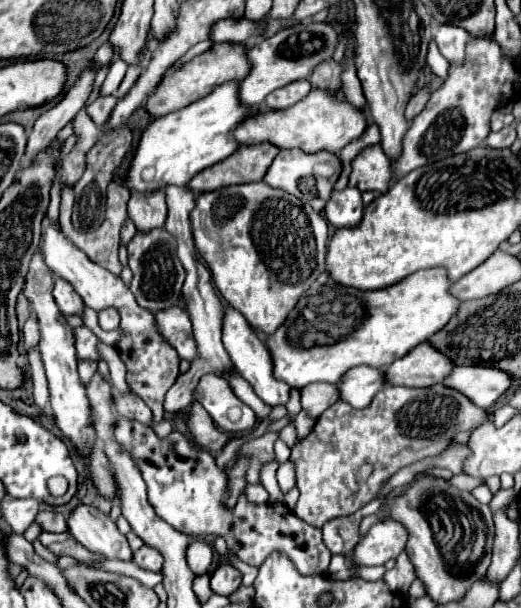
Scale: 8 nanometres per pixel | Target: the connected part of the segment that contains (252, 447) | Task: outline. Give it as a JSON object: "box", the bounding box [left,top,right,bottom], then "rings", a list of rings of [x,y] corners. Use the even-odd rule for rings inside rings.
{"box":[238,433,278,485],"rings":[[[266,433],[260,439],[244,443],[242,449],[238,451],[238,455],[250,455],[250,471],[246,473],[246,477],[252,485],[260,483],[262,467],[270,461],[276,461],[276,455],[274,455],[274,441],[276,439],[278,439],[278,433]]]}

